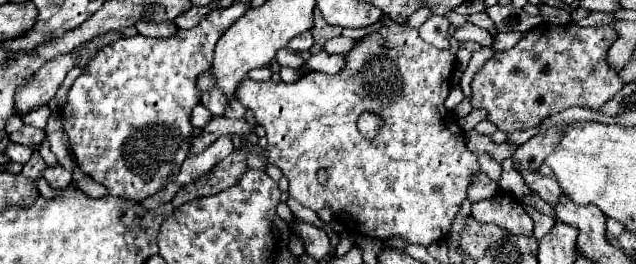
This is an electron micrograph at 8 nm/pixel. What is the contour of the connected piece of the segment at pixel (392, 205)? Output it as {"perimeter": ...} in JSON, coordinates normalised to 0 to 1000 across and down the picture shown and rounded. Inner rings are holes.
{"perimeter":[[[604,64],[601,110],[575,133],[544,208],[544,254],[531,284],[487,269],[462,314],[384,299],[384,314],[371,330],[371,375],[377,375],[377,390],[399,428],[403,466],[418,489],[421,617],[434,625],[453,678],[453,739],[459,754],[497,807],[506,784],[519,784],[544,860],[557,860],[569,890],[591,905],[626,890],[642,920],[673,936],[704,898],[711,837],[734,746],[739,663],[752,648],[748,587],[733,557],[730,504],[711,420],[698,405],[714,254],[717,216],[708,186],[692,193],[667,163],[657,110],[642,110],[635,87]],[[569,420],[604,443],[604,481],[588,534],[563,504],[560,458]],[[503,640],[516,655],[516,686],[506,701],[497,670]]]}

